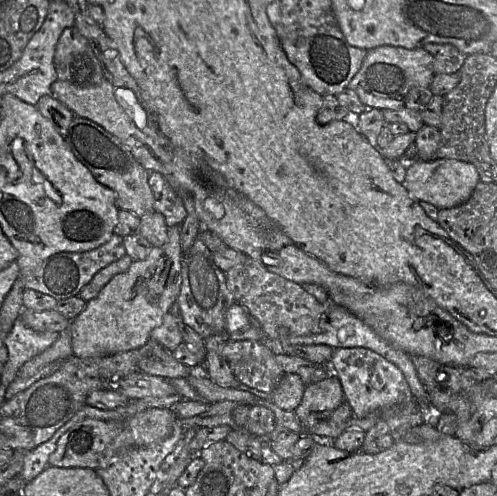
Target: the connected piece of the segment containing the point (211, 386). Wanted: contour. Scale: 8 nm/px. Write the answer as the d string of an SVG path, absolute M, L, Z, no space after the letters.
M205 367L192 368L191 374L186 379L194 390L208 403L216 403L225 400L246 401L256 397L247 391L218 385L206 375Z

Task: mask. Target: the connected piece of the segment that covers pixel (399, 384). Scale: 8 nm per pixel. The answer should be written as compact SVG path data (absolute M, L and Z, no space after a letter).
M364 347L335 349L329 364L332 373L340 380L353 415L364 417L375 411L383 411L383 420L396 442L407 440L413 428L430 419L430 407L417 401L402 371L373 350Z

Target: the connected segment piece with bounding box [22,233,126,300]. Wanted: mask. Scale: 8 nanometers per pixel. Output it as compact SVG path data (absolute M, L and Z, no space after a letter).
M113 234L105 244L85 252L60 252L44 260L32 272L22 274L26 289L50 295L57 300L77 296L93 276L107 265L126 255L123 237Z

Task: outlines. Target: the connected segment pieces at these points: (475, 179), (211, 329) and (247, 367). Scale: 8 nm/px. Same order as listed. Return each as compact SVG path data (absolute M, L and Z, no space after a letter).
M436 159L415 160L406 168L406 177L402 184L415 200L428 202L438 209L447 209L465 203L479 181L478 171L471 163L455 159Z
M200 238L181 257L181 287L176 300L182 321L204 339L225 333L227 309L237 303L226 284L226 275L212 258L211 251Z
M230 340L222 349L222 355L240 383L269 394L272 393L285 373L277 363L275 359L276 354L273 350L260 341Z

